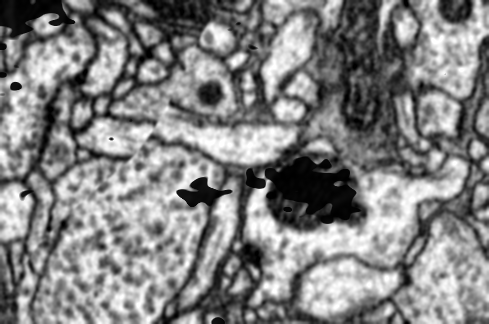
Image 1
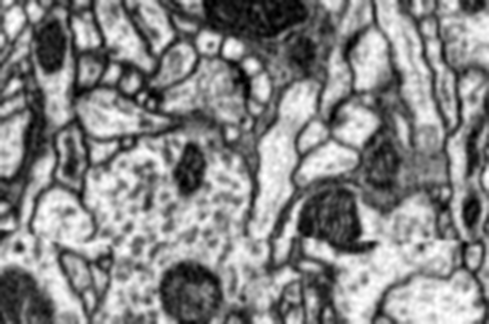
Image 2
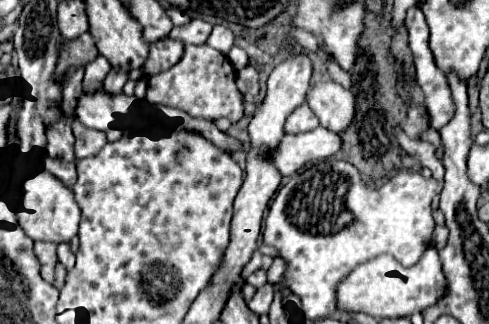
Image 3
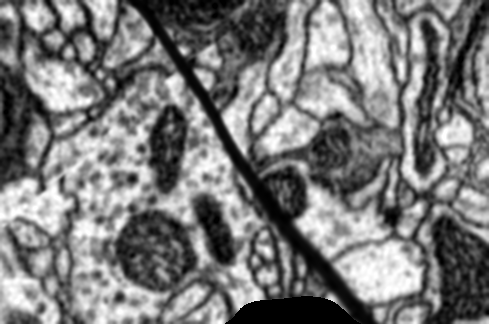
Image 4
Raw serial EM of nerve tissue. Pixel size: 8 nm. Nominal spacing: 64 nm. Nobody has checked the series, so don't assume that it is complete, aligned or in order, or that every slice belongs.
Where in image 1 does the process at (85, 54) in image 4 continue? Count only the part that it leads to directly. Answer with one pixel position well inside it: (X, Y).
(82, 114)

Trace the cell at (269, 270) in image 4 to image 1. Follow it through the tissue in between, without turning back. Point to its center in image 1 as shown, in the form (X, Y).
(241, 285)

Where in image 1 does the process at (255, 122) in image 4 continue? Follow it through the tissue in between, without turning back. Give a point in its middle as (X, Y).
(287, 110)

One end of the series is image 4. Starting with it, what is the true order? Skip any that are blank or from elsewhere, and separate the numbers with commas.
4, 2, 3, 1

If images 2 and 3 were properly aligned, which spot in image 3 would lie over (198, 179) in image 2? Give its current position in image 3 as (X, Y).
(188, 167)

